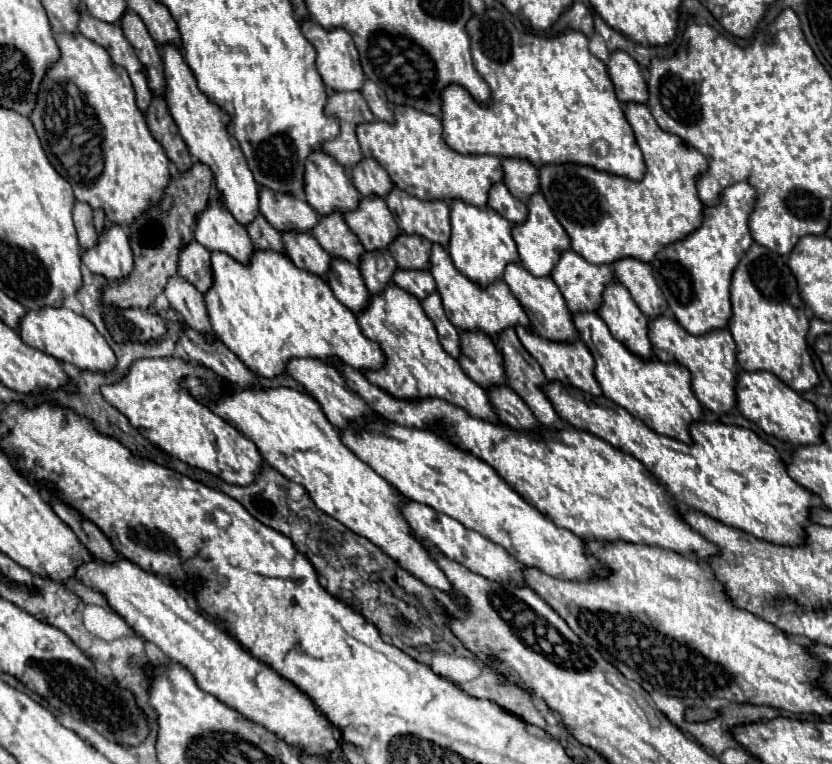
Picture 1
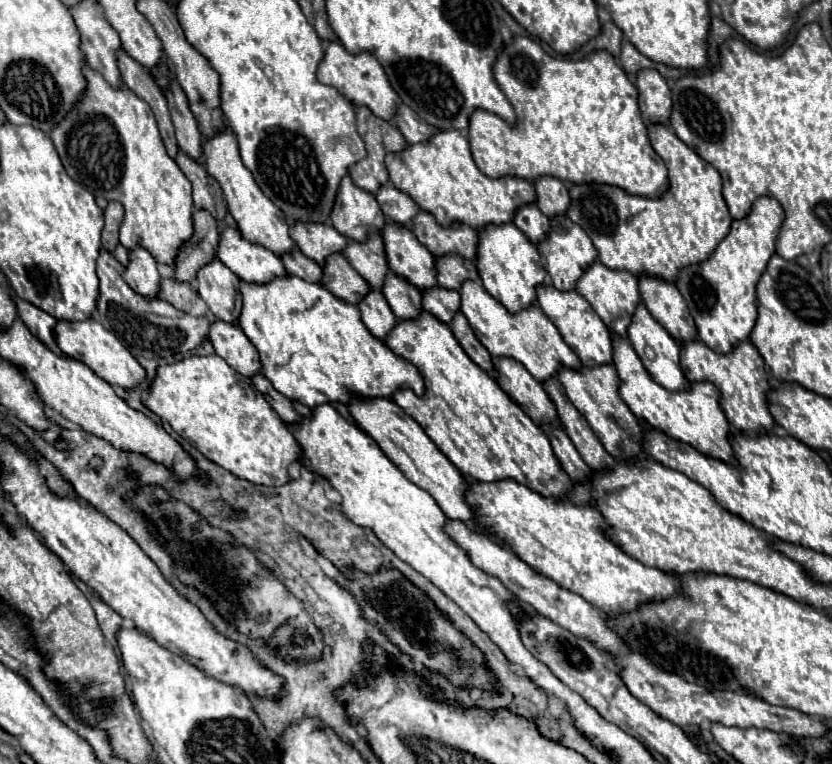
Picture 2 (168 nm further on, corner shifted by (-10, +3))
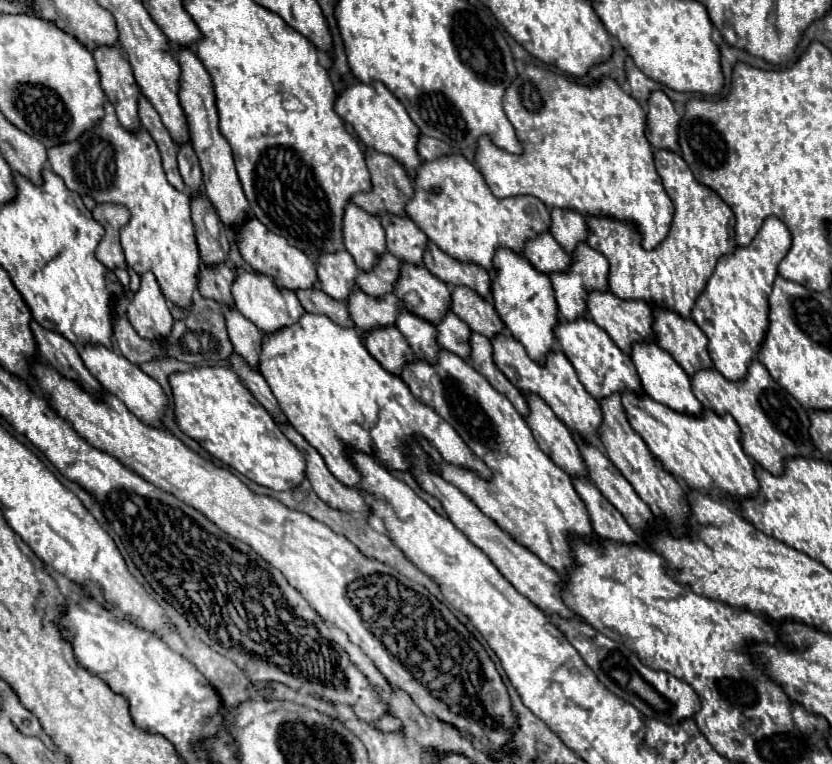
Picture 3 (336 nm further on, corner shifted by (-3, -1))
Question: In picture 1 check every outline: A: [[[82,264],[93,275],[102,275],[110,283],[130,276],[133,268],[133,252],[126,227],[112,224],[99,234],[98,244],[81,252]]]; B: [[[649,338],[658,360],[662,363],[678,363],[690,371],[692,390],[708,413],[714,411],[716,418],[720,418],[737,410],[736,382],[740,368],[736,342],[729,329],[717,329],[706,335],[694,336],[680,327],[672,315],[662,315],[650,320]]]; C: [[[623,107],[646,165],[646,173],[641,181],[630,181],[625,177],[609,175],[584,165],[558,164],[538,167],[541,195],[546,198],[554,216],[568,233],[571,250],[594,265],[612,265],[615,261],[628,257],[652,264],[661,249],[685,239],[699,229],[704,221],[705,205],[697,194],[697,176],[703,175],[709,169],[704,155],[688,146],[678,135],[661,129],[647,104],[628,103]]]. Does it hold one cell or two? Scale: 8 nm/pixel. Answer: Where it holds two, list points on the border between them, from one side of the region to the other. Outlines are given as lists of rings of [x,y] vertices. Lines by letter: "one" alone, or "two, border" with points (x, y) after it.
A: one
B: one
C: one

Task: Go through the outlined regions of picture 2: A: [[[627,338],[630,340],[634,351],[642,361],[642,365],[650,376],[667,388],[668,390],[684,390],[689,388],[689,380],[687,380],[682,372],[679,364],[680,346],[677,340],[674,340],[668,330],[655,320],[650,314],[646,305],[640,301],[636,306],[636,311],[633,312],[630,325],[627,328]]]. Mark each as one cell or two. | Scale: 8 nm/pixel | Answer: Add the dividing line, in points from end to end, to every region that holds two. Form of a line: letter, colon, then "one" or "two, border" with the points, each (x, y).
A: one

